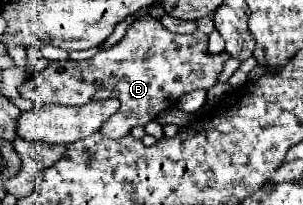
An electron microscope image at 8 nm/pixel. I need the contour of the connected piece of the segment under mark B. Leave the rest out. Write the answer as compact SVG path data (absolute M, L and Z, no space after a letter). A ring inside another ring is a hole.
M151 16L137 18L121 42L101 50L89 60L49 62L49 66L31 76L19 94L39 104L85 104L91 100L117 98L121 102L117 114L113 114L103 126L101 134L107 138L123 138L135 126L145 126L155 120L159 112L177 106L179 96L197 90L211 88L223 70L229 54L211 56L208 36L196 31L193 34L167 32L159 20Z

